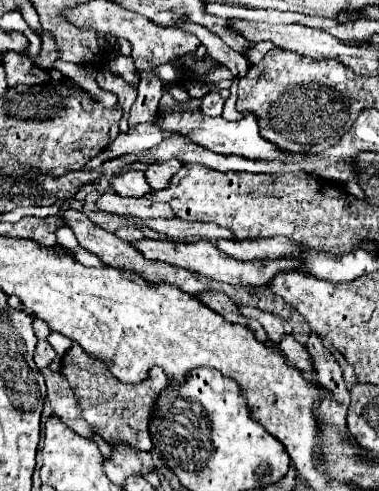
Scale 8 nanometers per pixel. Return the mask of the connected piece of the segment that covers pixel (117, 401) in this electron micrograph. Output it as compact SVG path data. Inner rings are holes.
M73 343L71 349L61 357L61 373L67 377L75 399L77 407L81 409L81 417L89 423L89 427L99 433L105 441L113 443L127 443L133 449L139 451L151 451L153 441L149 433L149 423L153 409L157 405L157 399L161 391L167 389L167 379L151 375L151 379L145 379L141 383L121 383L117 381L111 371L97 363L95 359L89 359L85 351L81 351L79 343Z

